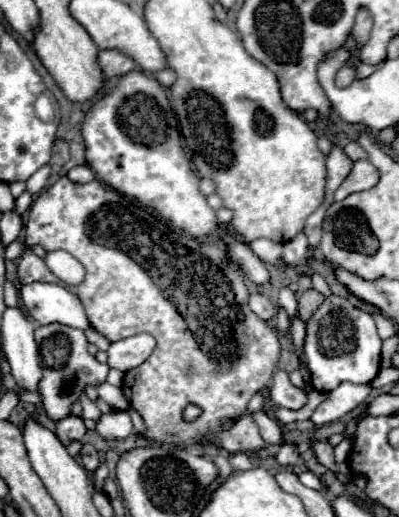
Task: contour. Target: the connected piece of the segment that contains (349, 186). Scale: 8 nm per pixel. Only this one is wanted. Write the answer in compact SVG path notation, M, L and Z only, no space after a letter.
M366 159L356 161L352 167L352 173L348 175L348 179L340 185L340 189L334 195L334 201L342 201L346 199L350 193L356 191L366 191L372 189L376 183L380 181L380 171Z

